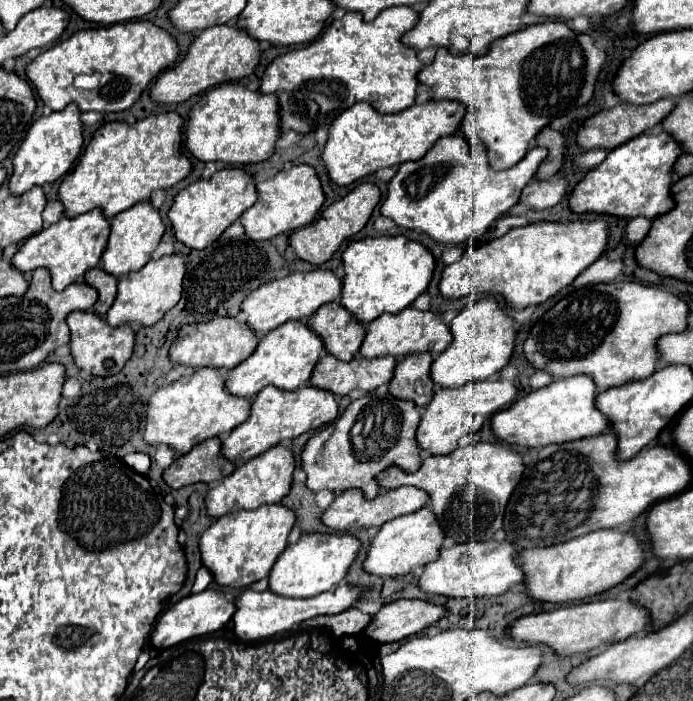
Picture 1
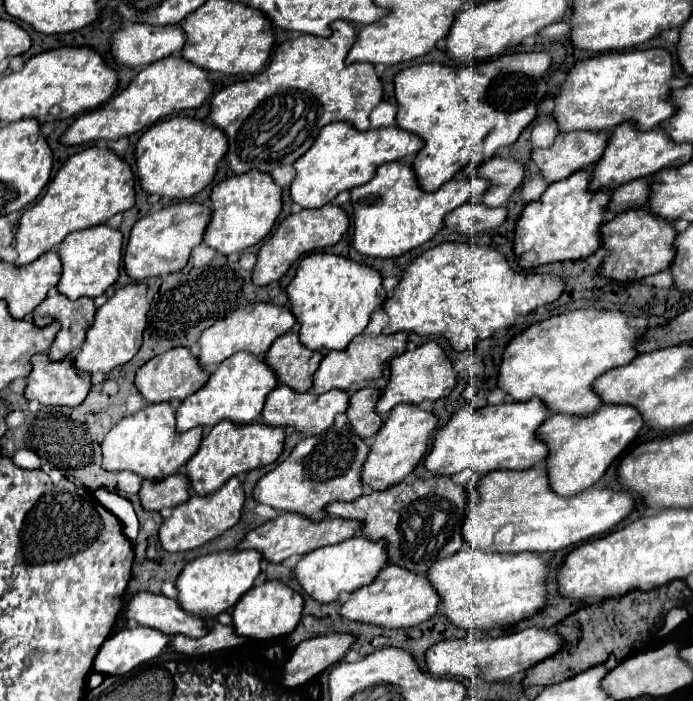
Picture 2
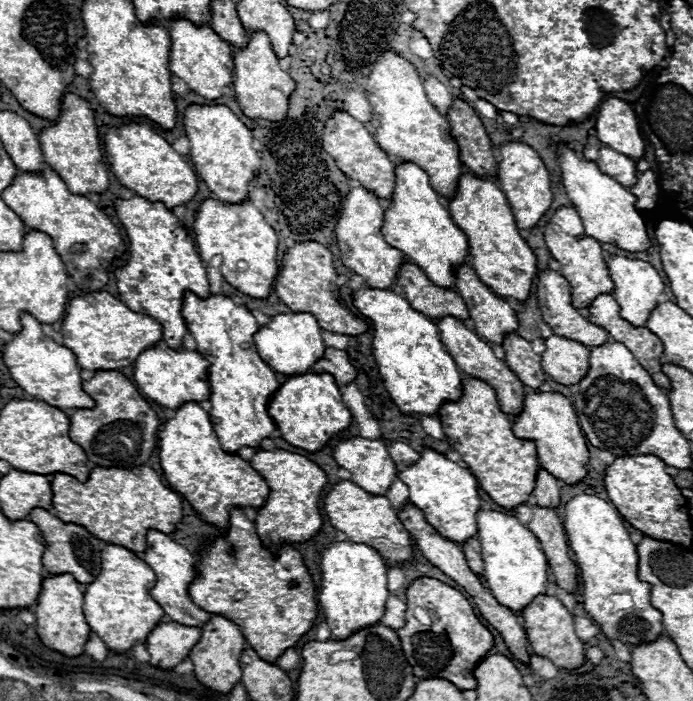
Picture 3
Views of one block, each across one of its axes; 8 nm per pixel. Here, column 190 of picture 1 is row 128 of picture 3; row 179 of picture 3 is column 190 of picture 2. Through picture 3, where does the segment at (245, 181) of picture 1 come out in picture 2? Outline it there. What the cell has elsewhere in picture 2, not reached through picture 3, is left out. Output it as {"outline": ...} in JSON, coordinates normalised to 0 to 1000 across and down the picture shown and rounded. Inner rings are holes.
{"outline":[[[260,285],[254,291],[237,294],[222,305],[202,311],[188,331],[188,342],[179,362],[179,382],[185,394],[202,402],[216,394],[237,394],[237,391],[263,385],[274,368],[277,354],[291,348],[294,342],[303,305],[306,305],[306,297],[294,291]]]}

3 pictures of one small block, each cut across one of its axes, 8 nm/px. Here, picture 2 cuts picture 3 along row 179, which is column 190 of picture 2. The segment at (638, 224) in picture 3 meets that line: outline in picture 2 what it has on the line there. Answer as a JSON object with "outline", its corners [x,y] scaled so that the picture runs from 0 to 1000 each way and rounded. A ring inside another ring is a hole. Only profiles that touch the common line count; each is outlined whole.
{"outline":[[[320,785],[289,793],[268,805],[263,819],[254,827],[257,859],[274,876],[286,876],[294,882],[312,882],[317,873],[338,864],[349,847],[355,847],[375,822],[378,790],[372,785]]]}

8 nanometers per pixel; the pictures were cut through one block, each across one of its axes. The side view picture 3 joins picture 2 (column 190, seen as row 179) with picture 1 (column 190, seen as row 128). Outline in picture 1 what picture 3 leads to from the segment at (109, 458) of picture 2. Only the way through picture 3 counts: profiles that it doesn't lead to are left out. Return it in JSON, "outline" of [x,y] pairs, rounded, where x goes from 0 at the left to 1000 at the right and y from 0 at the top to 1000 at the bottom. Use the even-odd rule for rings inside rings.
{"outline":[[[303,524],[284,525],[277,536],[266,536],[237,553],[228,553],[211,576],[208,628],[216,636],[245,636],[257,648],[271,648],[283,633],[329,619],[361,588],[358,571],[338,571],[320,559],[320,536]]]}

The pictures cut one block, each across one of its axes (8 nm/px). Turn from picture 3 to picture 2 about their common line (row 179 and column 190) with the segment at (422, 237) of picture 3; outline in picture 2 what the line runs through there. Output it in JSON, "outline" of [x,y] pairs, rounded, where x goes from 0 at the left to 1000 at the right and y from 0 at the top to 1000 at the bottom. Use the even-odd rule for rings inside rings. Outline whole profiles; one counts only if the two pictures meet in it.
{"outline":[[[343,502],[326,511],[300,539],[300,545],[257,579],[254,608],[257,613],[268,616],[280,608],[309,608],[317,599],[335,599],[343,605],[367,602],[381,582],[384,565],[398,551],[401,551],[401,539],[395,536],[395,531],[390,531],[390,525],[384,525],[378,508],[367,508],[361,502]]]}

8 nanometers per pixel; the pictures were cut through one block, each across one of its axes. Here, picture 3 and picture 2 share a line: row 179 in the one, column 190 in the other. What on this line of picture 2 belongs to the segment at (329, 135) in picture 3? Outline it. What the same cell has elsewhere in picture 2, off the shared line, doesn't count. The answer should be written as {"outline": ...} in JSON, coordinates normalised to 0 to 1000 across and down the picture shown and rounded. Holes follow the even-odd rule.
{"outline":[[[266,494],[248,496],[234,508],[222,508],[214,519],[208,519],[196,531],[196,551],[214,573],[237,573],[237,571],[266,571],[280,562],[291,548],[297,548],[300,534],[289,522],[286,511]]]}

